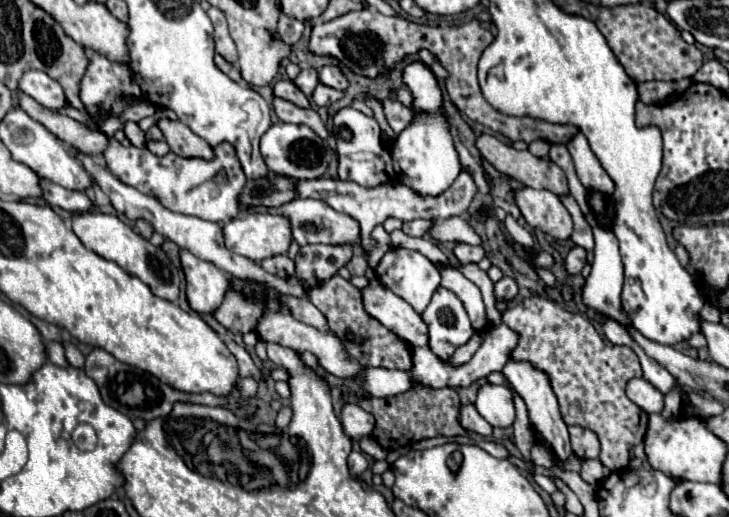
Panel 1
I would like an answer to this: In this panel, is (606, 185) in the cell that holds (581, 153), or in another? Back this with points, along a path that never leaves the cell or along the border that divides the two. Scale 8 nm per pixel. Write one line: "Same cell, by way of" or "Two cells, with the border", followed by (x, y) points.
Same cell, by way of (595, 171)

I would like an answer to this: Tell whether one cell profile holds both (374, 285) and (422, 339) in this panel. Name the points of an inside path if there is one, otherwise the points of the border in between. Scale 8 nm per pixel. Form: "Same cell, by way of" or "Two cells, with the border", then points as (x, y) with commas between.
Same cell, by way of (395, 319)

